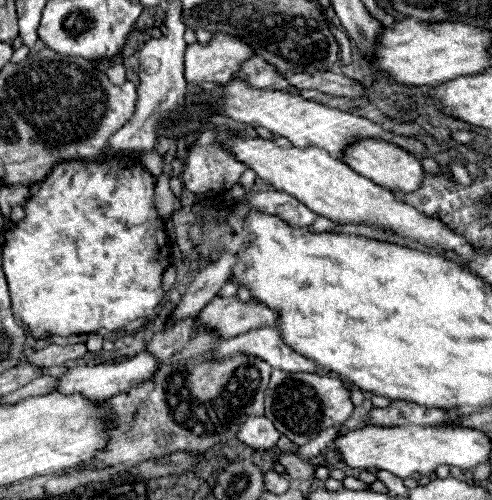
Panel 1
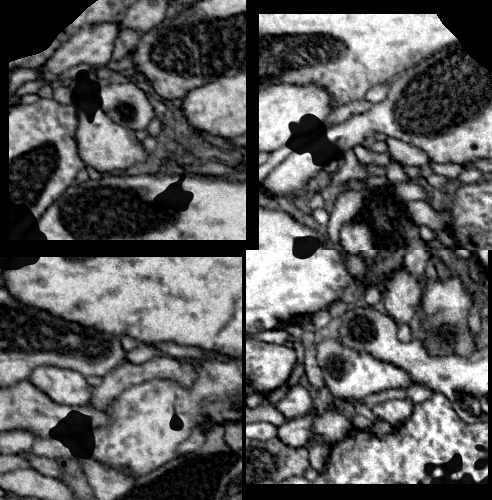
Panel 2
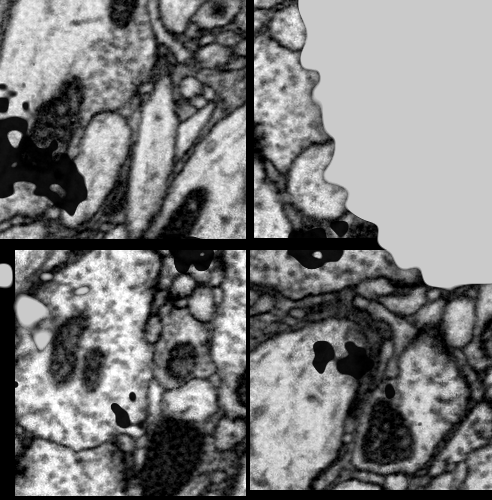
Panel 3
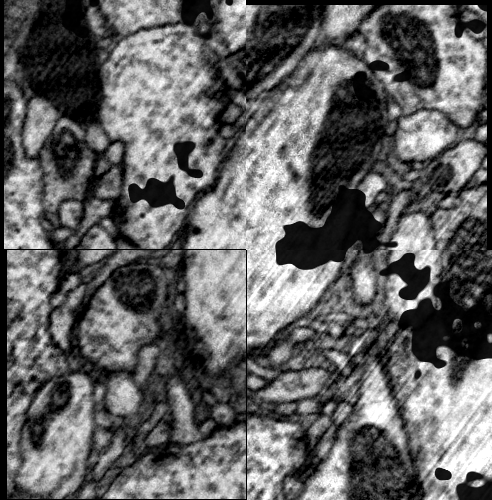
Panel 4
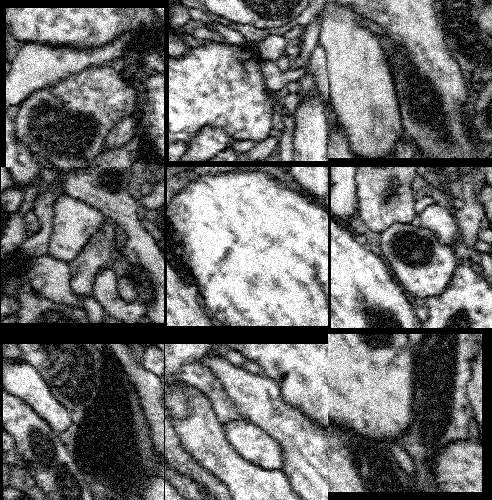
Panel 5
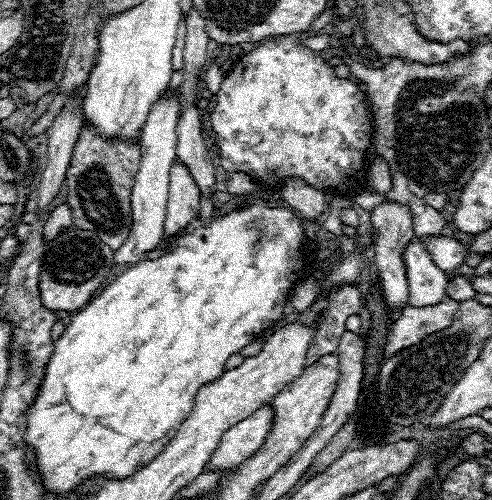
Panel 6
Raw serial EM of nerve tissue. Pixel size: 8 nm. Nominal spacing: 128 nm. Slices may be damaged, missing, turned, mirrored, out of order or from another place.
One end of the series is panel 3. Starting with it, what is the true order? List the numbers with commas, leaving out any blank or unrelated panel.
3, 4, 2, 5, 6, 1

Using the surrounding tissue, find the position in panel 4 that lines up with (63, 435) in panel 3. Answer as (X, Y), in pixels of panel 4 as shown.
(162, 38)

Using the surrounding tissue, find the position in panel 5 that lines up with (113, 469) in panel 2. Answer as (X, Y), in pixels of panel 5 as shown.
(177, 467)

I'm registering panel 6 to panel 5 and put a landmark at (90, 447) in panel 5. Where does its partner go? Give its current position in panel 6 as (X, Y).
(388, 460)

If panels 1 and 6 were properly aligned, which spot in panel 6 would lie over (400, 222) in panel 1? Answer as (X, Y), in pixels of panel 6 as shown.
(211, 420)

